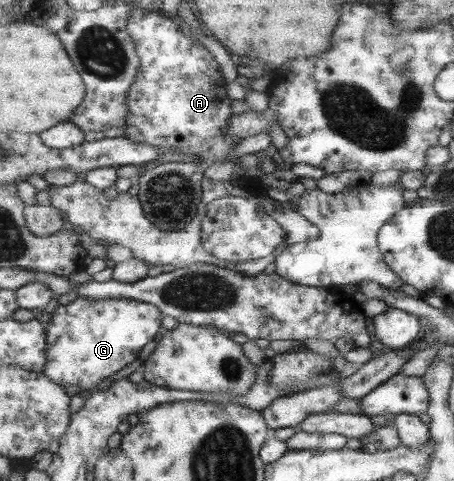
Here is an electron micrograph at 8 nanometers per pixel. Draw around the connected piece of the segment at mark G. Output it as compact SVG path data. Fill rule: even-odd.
M78 296L68 305L59 305L46 326L50 346L44 373L57 384L80 386L90 393L99 380L113 376L138 360L141 350L163 331L164 314L154 304L125 298L94 300Z

